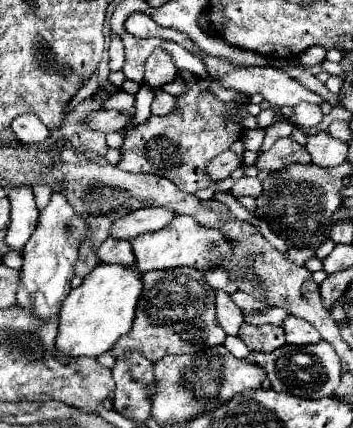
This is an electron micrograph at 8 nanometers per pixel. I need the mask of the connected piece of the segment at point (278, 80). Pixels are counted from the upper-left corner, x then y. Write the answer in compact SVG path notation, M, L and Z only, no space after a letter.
M203 53L201 55L201 61L205 63L205 69L207 69L207 75L215 81L219 81L223 87L227 89L235 89L235 91L243 91L247 95L253 95L253 93L263 93L265 99L271 103L271 105L299 105L303 101L307 103L315 103L315 105L321 105L325 99L319 97L317 93L305 89L301 83L297 83L295 79L291 79L285 71L277 69L277 67L241 67L241 65L235 65L231 63L229 59L221 59L221 57L213 57L213 55L207 55Z

